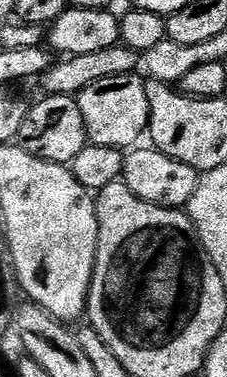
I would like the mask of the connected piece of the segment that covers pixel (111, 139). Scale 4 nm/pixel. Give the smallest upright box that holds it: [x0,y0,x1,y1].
[78,73,150,148]

